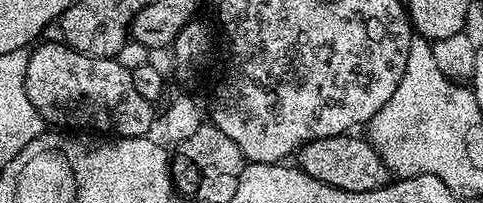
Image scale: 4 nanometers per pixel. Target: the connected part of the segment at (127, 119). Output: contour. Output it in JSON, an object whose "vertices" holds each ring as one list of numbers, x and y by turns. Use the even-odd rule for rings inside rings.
{"vertices":[[64,42,44,43,37,43,29,51,26,92,45,125,60,130,89,128,92,132,109,132,112,138,151,133,152,119,157,119,158,112,152,109,153,101,138,94,132,72,125,65,114,58,87,56]]}

